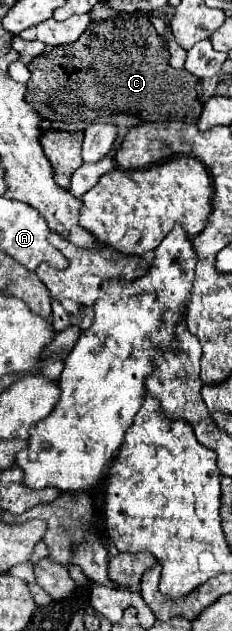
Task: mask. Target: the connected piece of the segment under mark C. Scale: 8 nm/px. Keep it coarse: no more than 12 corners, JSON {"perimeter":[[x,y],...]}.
{"perimeter":[[147,16],[27,64],[41,118],[195,124],[199,78]]}

